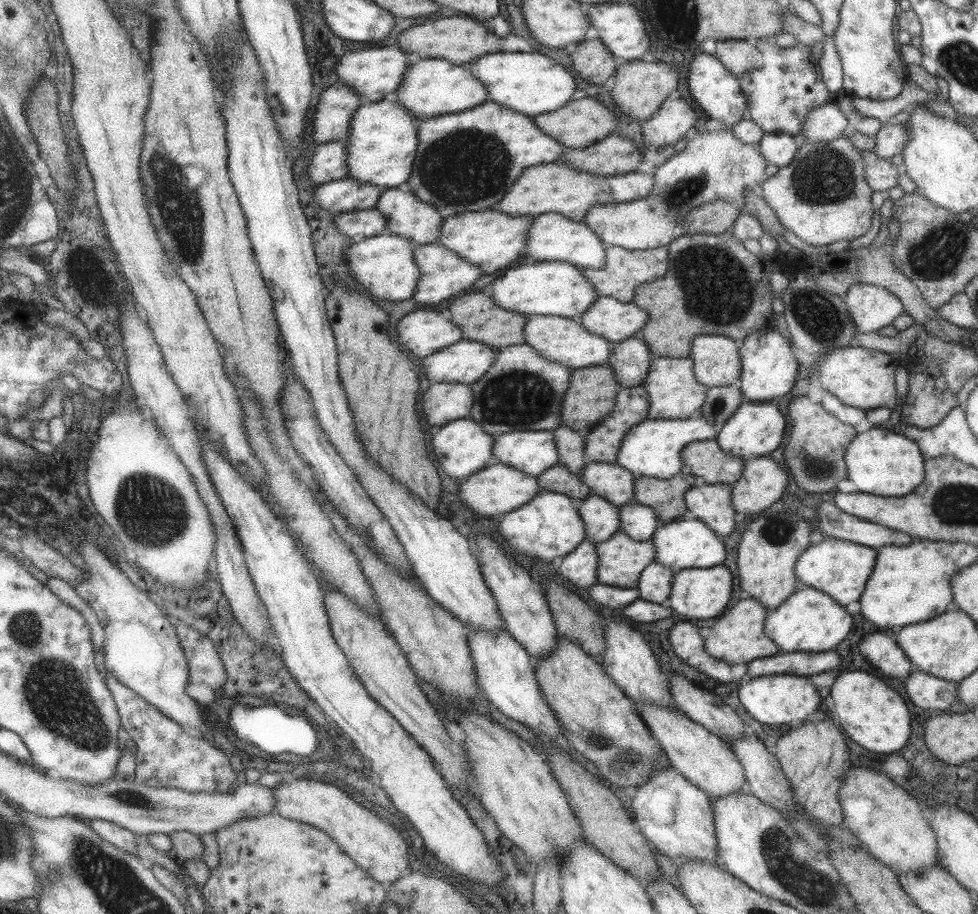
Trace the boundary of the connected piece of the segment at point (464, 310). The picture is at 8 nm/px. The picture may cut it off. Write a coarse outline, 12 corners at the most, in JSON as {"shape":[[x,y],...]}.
{"shape":[[489,290],[447,308],[461,338],[523,344],[527,316],[493,304]]}

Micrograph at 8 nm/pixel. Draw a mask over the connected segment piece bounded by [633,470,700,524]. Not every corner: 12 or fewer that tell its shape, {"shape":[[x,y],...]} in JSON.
{"shape":[[635,476],[633,500],[661,524],[688,516],[683,493],[699,480]]}

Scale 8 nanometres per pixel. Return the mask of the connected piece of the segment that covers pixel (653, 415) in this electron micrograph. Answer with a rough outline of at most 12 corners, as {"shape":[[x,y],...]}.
{"shape":[[653,357],[647,419],[699,412],[708,387],[687,358]]}

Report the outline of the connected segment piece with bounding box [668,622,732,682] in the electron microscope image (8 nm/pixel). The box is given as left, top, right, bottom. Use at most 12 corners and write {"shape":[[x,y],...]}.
{"shape":[[681,622],[669,630],[681,662],[713,680],[731,680],[731,664],[703,651],[701,630]]}

